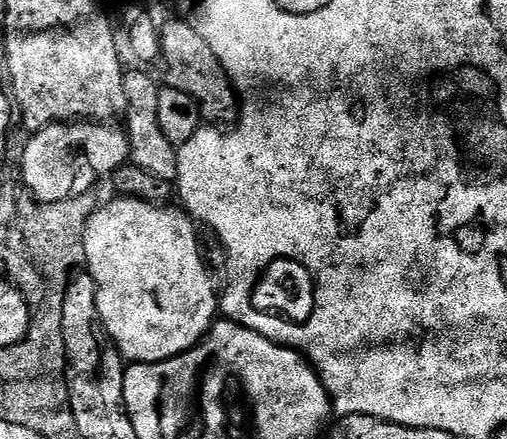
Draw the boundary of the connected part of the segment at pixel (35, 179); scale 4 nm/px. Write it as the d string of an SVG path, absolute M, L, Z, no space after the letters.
M60 122L48 128L40 128L30 137L31 141L23 148L22 183L26 184L31 195L42 204L61 202L74 196L86 196L98 180L110 177L131 158L131 138L122 127L114 128L111 122Z

